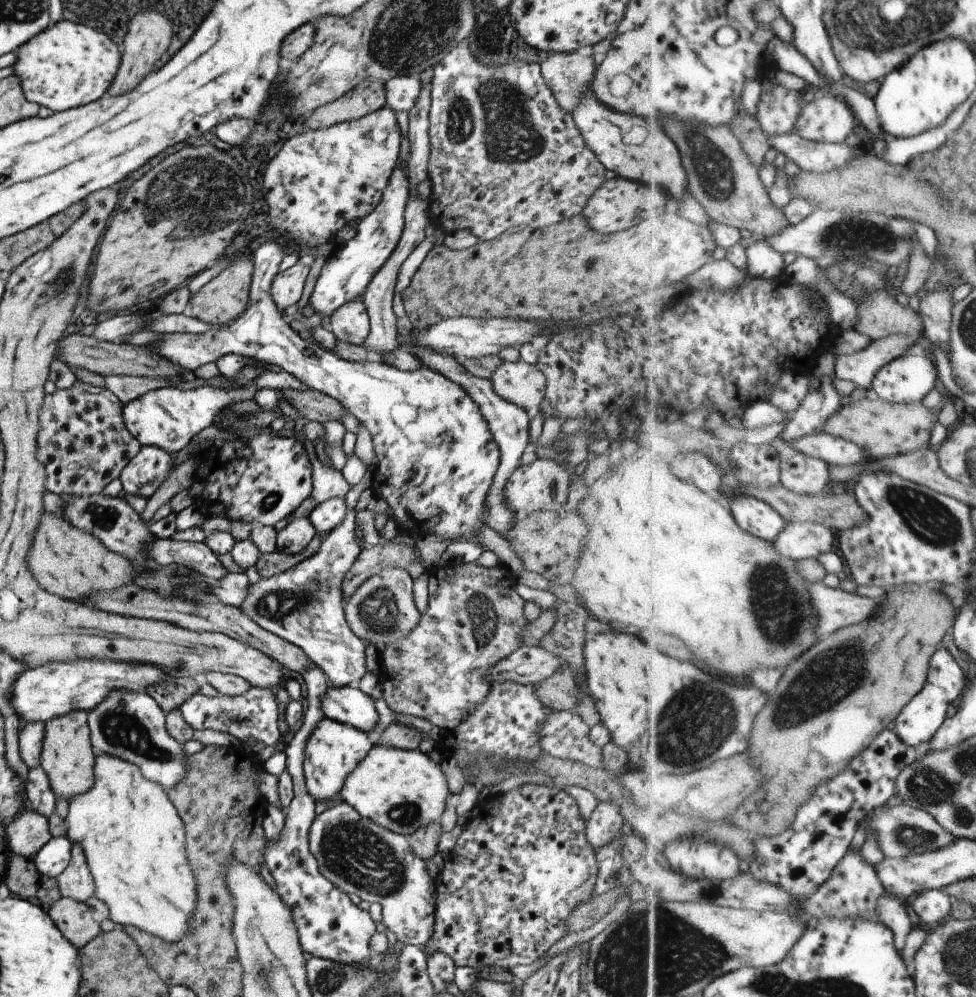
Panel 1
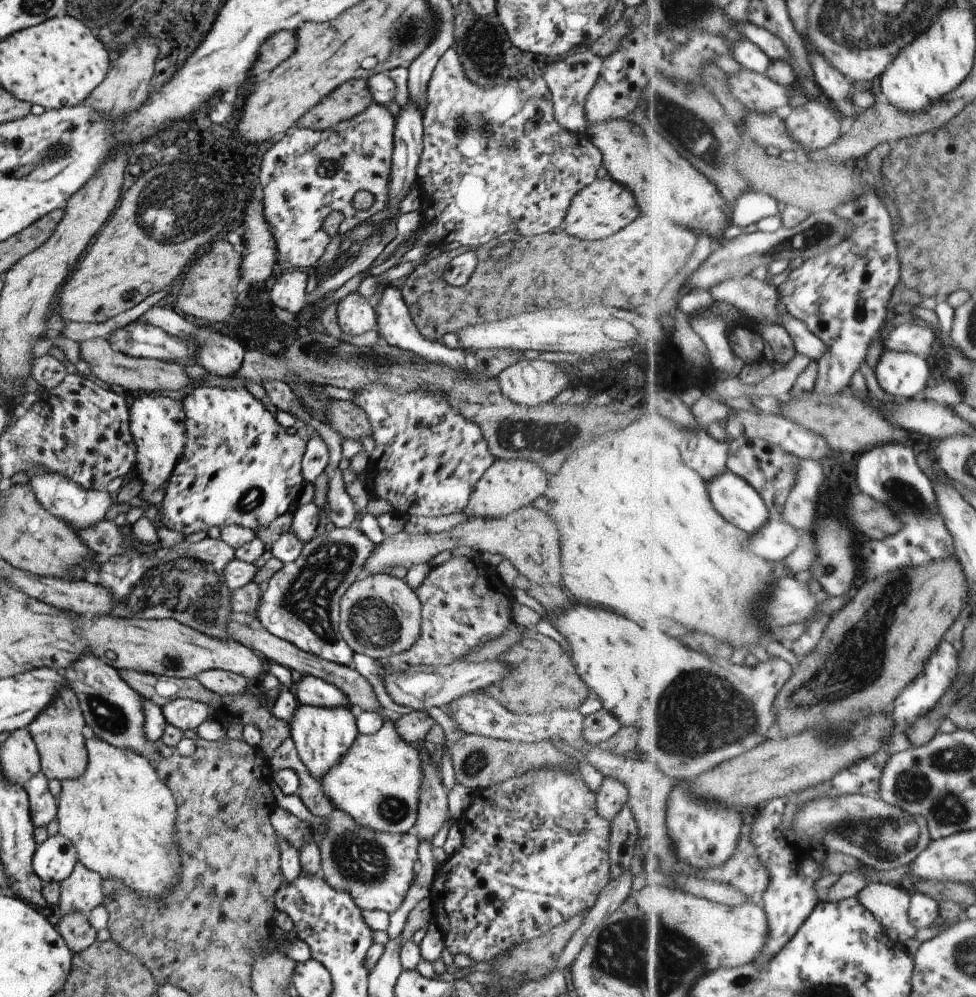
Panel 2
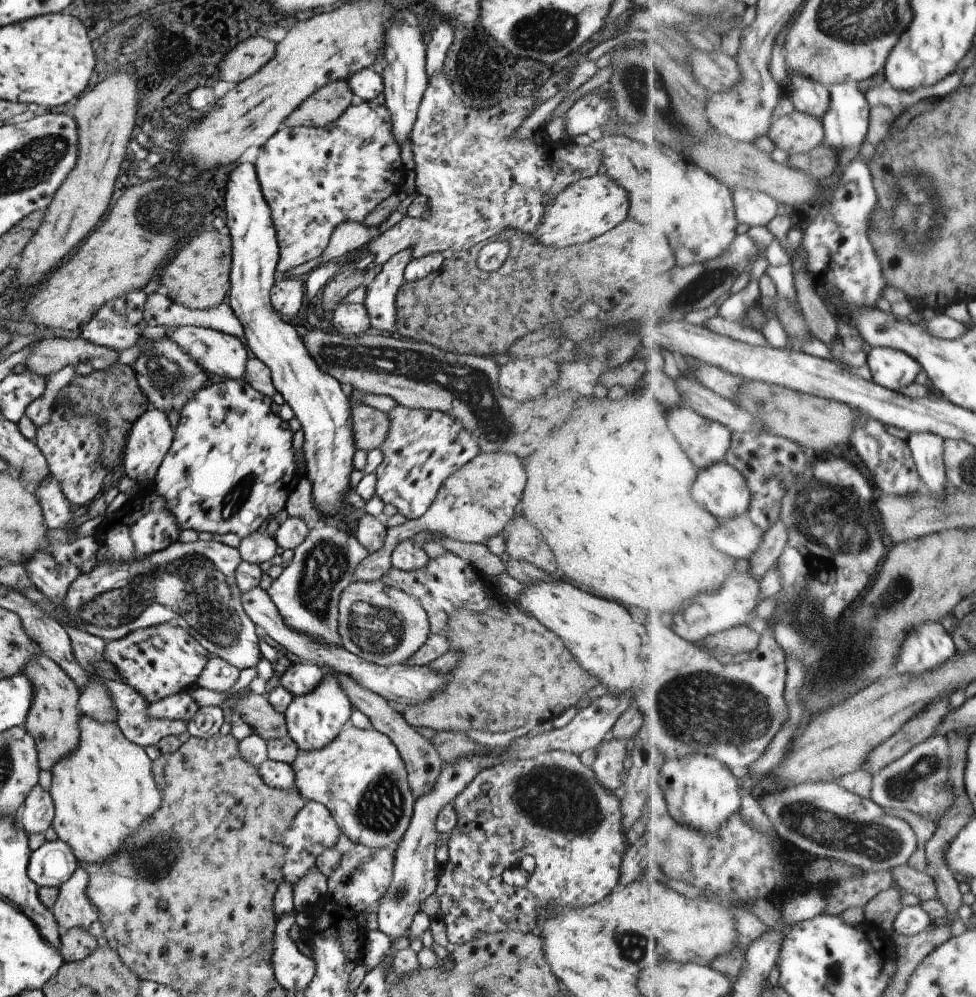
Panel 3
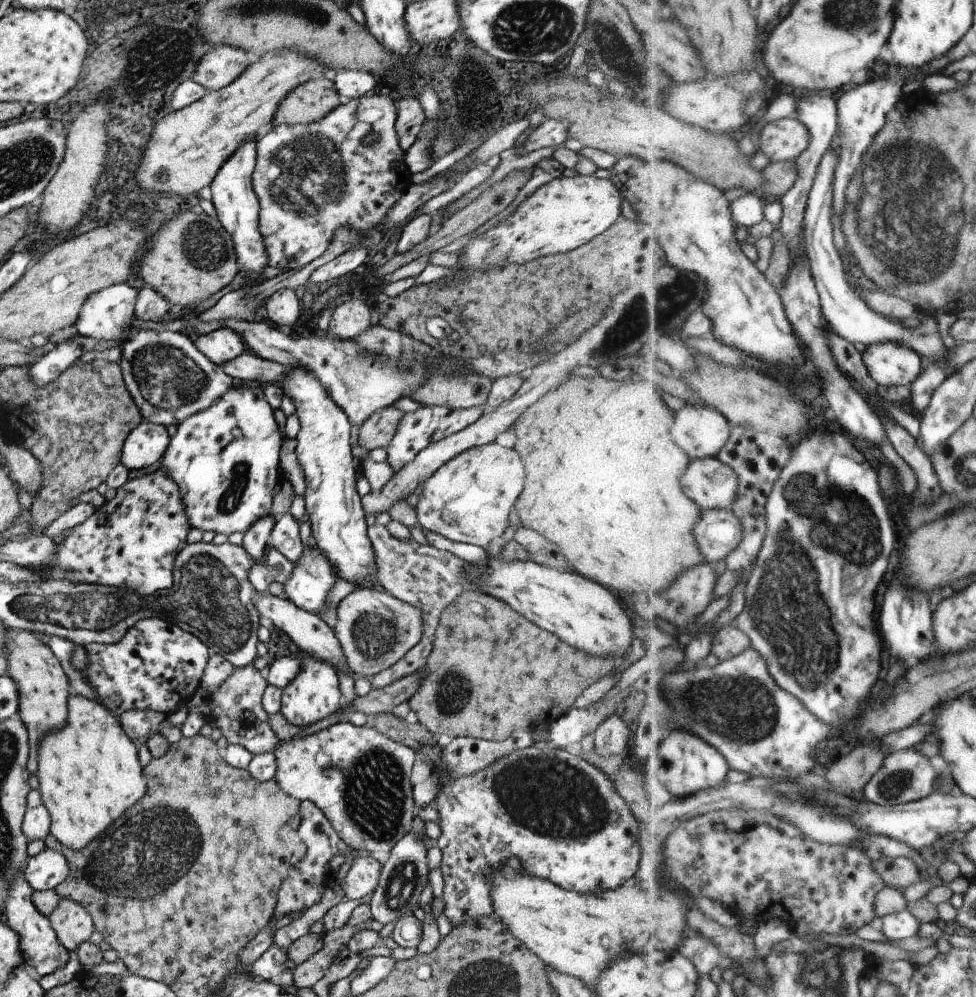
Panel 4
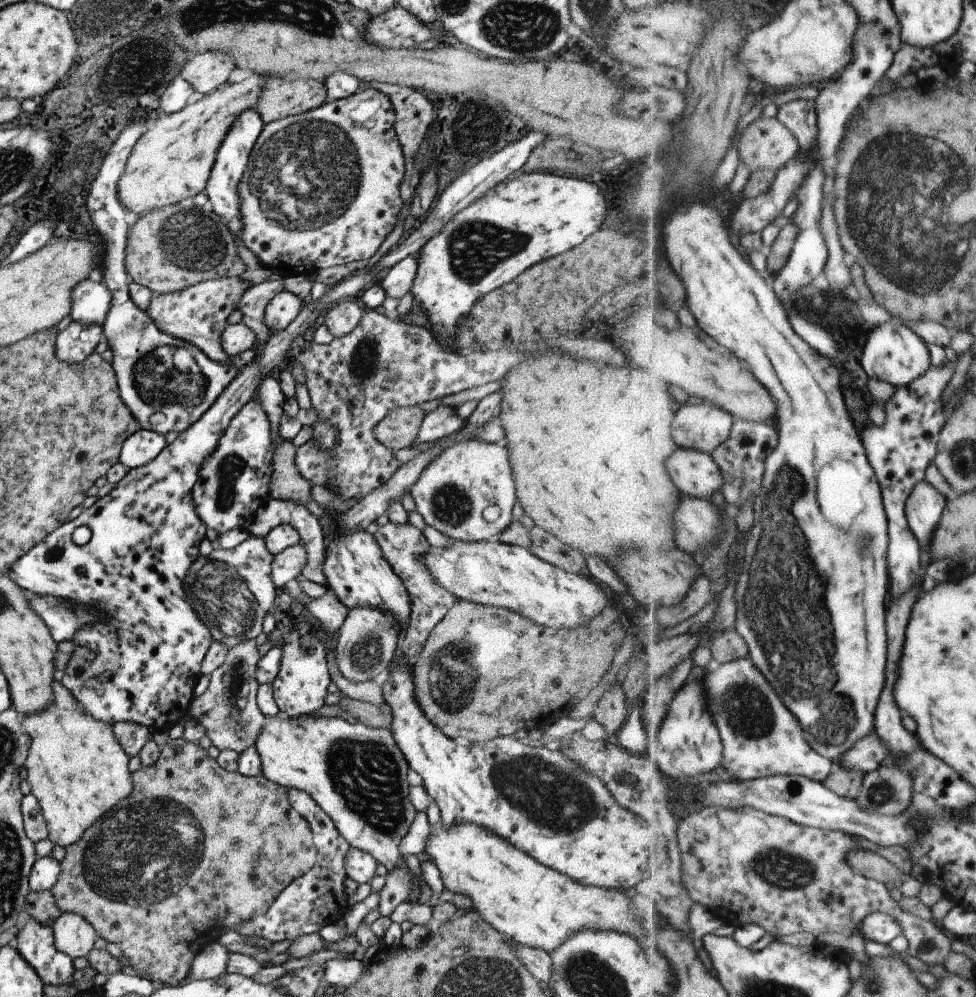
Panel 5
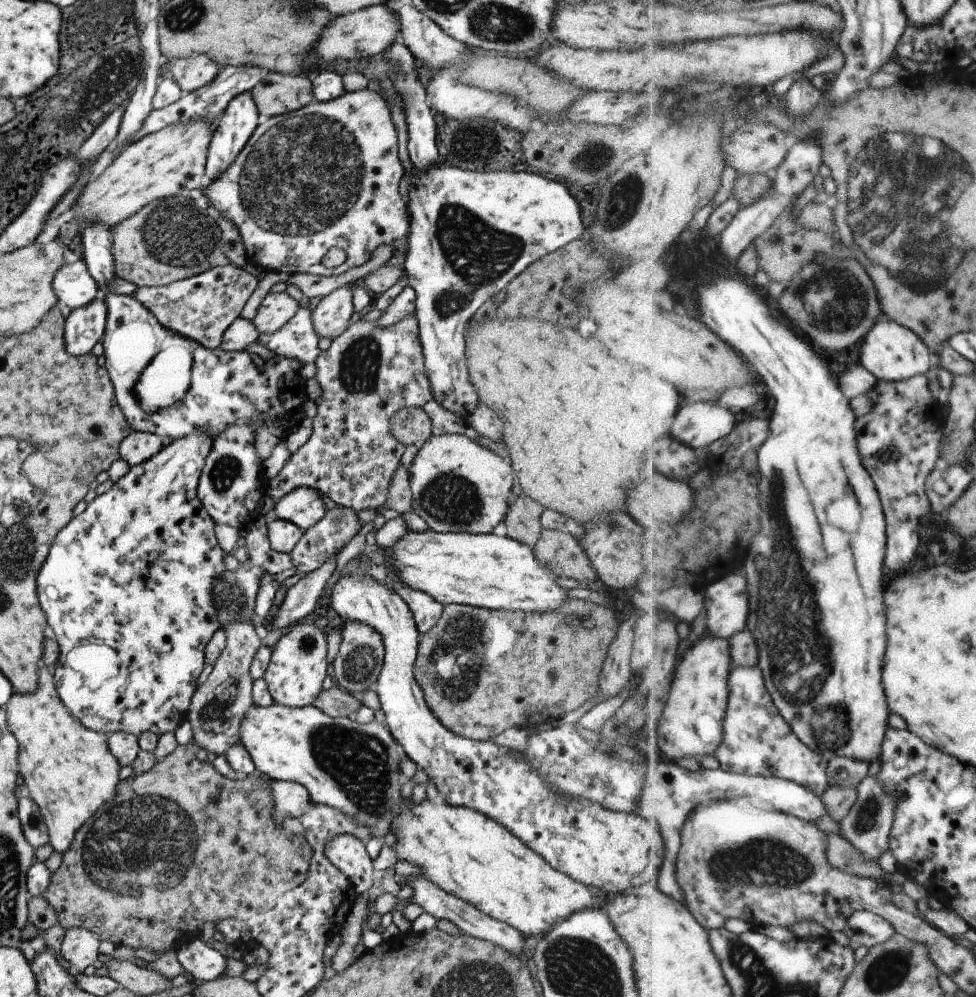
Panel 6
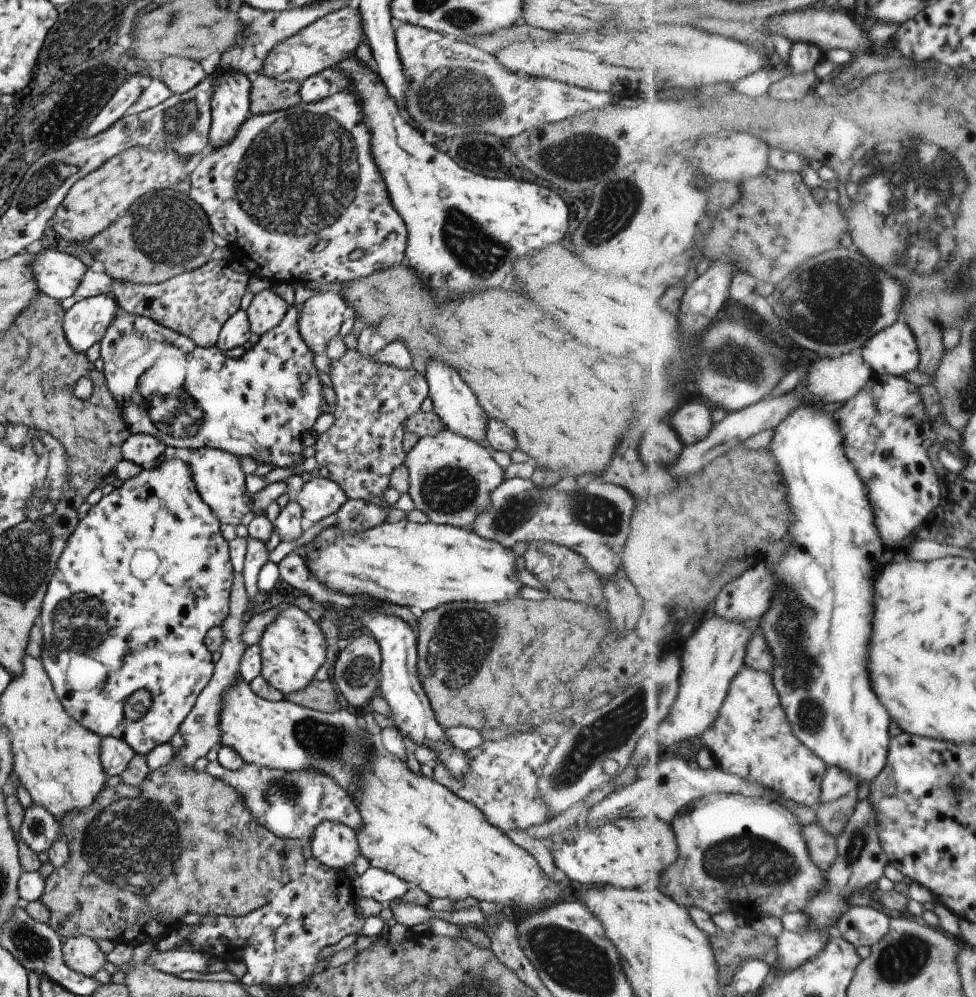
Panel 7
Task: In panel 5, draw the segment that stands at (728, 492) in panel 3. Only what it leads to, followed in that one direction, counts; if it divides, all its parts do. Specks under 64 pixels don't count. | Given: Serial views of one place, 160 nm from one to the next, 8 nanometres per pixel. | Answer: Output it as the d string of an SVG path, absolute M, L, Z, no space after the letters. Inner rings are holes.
M678 446L666 465L683 495L707 499L725 485L712 453Z

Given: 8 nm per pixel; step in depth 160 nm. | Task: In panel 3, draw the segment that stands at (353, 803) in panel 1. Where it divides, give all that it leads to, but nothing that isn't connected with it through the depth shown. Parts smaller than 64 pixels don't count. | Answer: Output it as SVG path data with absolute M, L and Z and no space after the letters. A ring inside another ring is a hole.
M347 722L328 745L312 751L298 750L289 766L294 774L292 786L299 796L323 805L340 833L353 844L362 844L370 849L389 847L398 842L408 827L415 796L408 787L404 762L395 745L375 729L358 729Z

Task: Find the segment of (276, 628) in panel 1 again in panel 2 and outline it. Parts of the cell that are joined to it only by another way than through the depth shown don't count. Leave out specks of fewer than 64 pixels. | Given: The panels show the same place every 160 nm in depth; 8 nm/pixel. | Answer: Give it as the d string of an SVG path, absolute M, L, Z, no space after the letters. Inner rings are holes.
M309 429L309 433L299 467L304 481L313 484L316 477L325 468L325 464L328 463L328 452L327 448L325 448L325 443L319 438L315 430ZM355 526L320 529L302 544L300 555L292 563L283 563L262 585L255 618L266 631L294 644L299 650L351 666L354 652L338 629L338 602L346 588L359 578L365 560L375 547Z

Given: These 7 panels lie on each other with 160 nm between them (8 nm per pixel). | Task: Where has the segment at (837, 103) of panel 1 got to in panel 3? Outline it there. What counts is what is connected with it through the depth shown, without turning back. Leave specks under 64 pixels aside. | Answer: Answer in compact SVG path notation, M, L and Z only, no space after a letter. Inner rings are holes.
M793 110L772 123L768 136L775 148L780 148L787 155L793 156L793 154L806 154L823 145L826 130L821 119Z

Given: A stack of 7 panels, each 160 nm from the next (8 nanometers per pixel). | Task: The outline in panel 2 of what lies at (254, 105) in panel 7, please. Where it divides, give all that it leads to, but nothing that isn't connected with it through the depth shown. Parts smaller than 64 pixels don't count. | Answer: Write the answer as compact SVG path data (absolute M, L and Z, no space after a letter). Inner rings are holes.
M351 79L334 88L323 100L306 110L295 122L301 129L325 130L347 120L372 103L366 82Z

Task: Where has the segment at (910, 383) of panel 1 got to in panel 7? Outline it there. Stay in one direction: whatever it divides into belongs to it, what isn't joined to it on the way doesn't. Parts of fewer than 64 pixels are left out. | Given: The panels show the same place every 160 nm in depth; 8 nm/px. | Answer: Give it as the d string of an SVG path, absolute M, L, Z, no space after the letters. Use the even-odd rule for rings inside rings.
M905 319L878 331L862 348L862 357L875 373L900 376L921 365L921 351L914 330Z

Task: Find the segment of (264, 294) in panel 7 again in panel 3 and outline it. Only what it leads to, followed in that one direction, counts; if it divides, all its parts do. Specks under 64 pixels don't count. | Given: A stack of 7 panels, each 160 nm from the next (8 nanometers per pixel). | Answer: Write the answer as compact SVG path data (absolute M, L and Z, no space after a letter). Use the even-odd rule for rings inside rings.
M277 278L269 291L270 305L274 311L287 318L295 316L303 302L304 285L302 278Z

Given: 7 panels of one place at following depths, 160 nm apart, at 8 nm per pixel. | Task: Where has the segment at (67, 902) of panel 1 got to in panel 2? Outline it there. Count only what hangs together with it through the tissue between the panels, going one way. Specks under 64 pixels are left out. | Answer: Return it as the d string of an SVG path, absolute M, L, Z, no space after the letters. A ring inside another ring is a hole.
M67 913L57 922L57 932L72 954L77 954L96 941L96 930L82 913Z

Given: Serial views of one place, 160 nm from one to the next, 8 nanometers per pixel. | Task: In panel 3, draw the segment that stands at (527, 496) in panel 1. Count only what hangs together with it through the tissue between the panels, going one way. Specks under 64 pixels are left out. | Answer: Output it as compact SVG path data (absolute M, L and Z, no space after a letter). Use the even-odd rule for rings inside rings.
M479 451L476 457L454 470L439 485L434 501L419 518L407 519L403 524L386 528L383 546L378 551L365 555L357 563L353 571L354 581L379 582L381 575L391 567L390 554L397 543L419 532L440 533L462 543L485 545L491 536L501 533L504 525L510 521L525 485L526 474L520 457L507 451Z

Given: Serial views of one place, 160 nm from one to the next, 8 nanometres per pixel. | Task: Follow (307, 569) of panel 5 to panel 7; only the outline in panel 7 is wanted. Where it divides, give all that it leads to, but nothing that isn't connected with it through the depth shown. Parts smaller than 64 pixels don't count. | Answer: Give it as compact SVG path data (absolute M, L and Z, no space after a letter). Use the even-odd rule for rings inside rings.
M313 477L303 484L295 496L302 508L302 517L311 524L333 514L347 500L343 489L336 482L323 477Z

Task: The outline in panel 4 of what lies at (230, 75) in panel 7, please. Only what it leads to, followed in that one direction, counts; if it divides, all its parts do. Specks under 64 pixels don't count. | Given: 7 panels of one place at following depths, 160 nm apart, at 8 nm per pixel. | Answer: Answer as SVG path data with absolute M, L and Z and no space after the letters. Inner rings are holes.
M249 139L239 144L208 184L211 191L210 201L214 206L216 219L231 237L239 271L243 271L246 276L246 284L241 289L250 289L253 285L260 283L262 279L258 278L258 274L267 266L266 250L258 229L258 198L250 183L255 157L255 139Z

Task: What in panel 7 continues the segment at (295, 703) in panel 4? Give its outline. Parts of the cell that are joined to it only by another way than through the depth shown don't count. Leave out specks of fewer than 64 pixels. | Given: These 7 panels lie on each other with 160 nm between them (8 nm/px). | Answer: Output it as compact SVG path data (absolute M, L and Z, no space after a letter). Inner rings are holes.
M279 604L276 617L267 625L259 637L260 675L269 686L283 693L301 690L311 679L317 668L324 664L325 641L321 629L295 604Z

